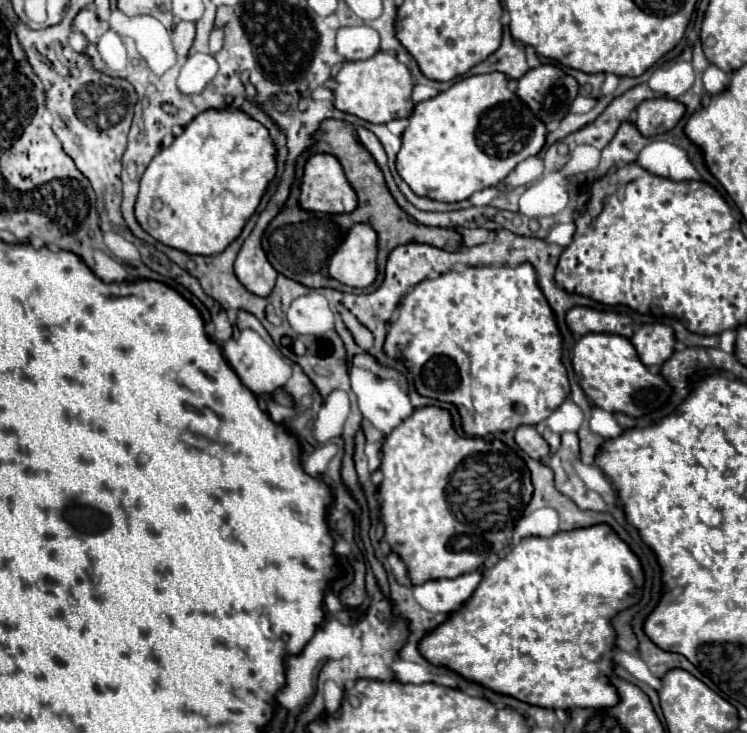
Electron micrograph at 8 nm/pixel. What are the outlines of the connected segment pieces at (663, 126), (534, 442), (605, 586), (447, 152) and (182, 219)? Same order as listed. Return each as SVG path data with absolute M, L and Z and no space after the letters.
M668 98L644 100L636 108L636 128L642 136L660 136L682 118L684 104Z
M518 428L514 434L514 440L522 452L526 452L532 460L542 460L542 446L544 446L544 458L548 456L548 444L542 440L542 436L536 432L536 428Z
M598 524L592 528L580 528L576 532L558 532L552 538L524 538L520 540L520 544L516 544L502 560L498 560L498 564L494 564L492 568L482 570L482 580L478 584L478 588L474 590L474 594L470 596L470 600L466 600L466 604L452 612L440 626L436 626L432 632L424 634L420 644L420 654L434 666L444 666L456 674L460 674L462 678L482 684L498 694L506 694L512 696L520 702L532 704L532 706L540 706L540 708L562 708L562 710L572 710L572 708L608 708L614 706L618 702L616 696L616 688L612 688L612 684L608 682L610 674L612 674L612 648L614 648L614 628L610 626L610 618L626 608L628 604L632 604L632 592L634 592L634 572L640 572L640 562L638 558L630 552L630 548L612 532L610 526Z
M502 72L476 74L458 80L446 92L418 102L408 126L402 132L402 146L396 154L396 170L400 178L410 186L416 196L424 196L438 202L460 202L474 192L496 186L502 182L518 162L536 156L544 146L546 126L528 112L528 106L508 90L508 80Z
M206 110L174 138L172 146L160 150L148 164L140 180L134 214L144 232L170 248L194 256L220 254L234 238L238 238L246 220L254 214L274 172L274 146L262 124L246 116L242 110Z

